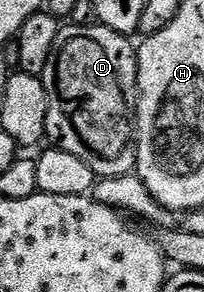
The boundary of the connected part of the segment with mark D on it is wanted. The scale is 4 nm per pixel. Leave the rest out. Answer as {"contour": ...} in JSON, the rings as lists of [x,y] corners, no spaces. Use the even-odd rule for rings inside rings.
{"contour":[[[66,24],[61,27],[56,36],[56,44],[52,44],[52,56],[48,56],[48,64],[40,75],[44,88],[48,92],[48,120],[46,121],[46,138],[57,149],[64,152],[72,152],[72,156],[80,156],[88,168],[98,178],[119,178],[131,173],[138,165],[138,143],[136,141],[136,119],[138,117],[138,55],[136,46],[127,35],[118,34],[112,28],[95,24],[93,26],[75,26]]]}

